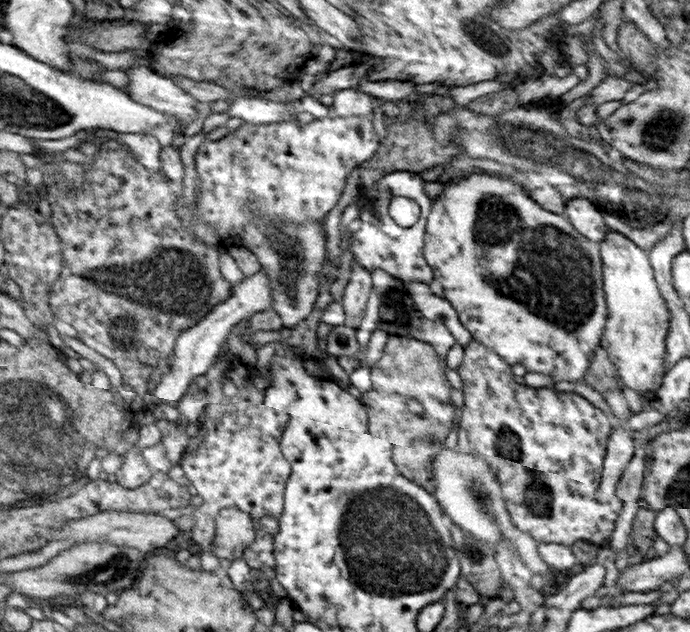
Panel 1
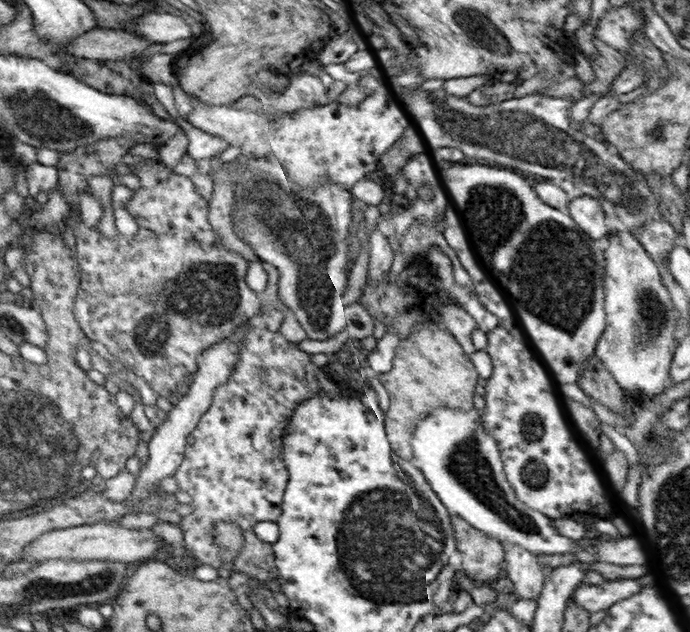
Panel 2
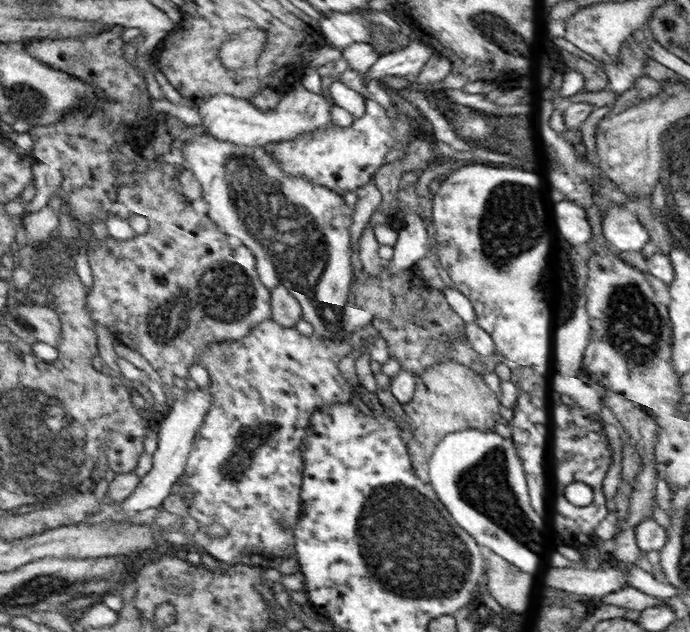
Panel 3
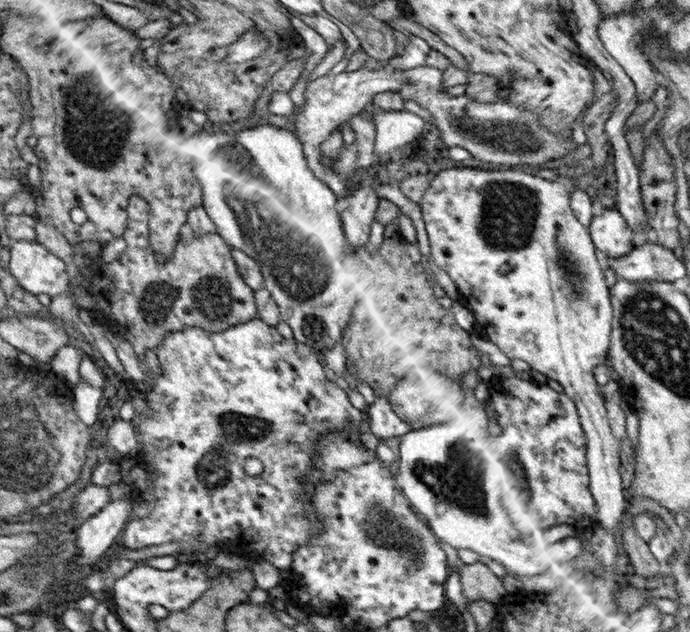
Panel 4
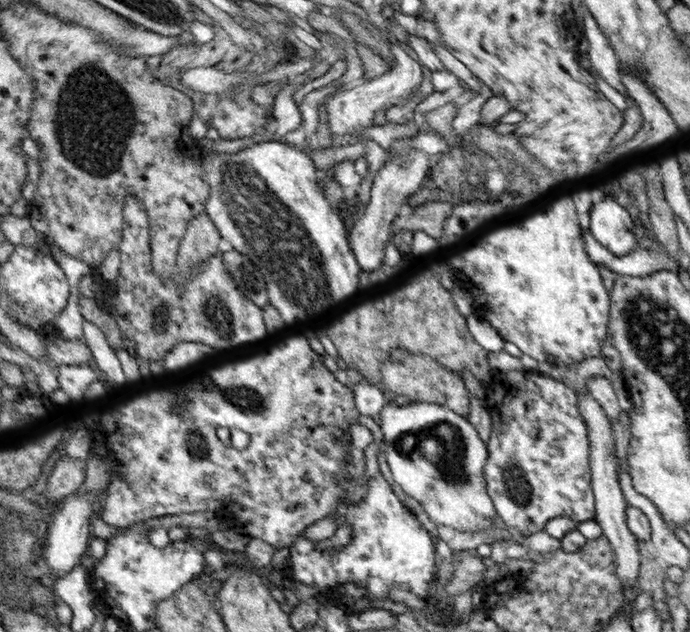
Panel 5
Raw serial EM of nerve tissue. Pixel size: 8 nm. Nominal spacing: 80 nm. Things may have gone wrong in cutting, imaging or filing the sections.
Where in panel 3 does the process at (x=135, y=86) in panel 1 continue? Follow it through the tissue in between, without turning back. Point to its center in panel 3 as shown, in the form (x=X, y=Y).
(x=235, y=120)

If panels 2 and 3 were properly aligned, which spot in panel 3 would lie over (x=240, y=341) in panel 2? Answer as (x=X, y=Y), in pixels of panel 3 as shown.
(x=253, y=337)

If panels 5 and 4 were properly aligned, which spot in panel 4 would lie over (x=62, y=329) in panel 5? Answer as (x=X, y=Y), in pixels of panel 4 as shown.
(x=58, y=315)

